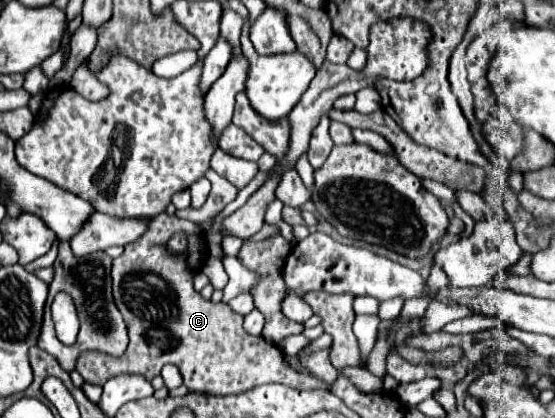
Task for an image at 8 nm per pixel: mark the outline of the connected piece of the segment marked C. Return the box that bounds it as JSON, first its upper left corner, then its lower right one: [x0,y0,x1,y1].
[77,214,325,394]

